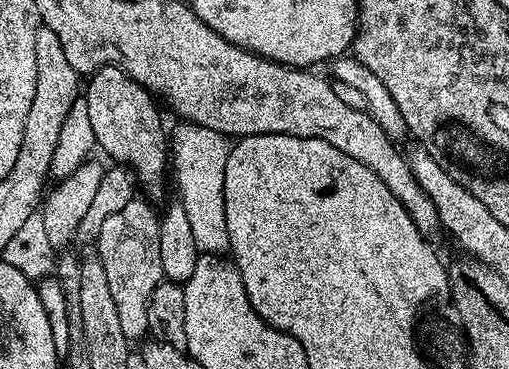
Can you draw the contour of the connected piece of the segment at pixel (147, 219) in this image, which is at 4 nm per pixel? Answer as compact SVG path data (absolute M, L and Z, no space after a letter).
M134 198L123 210L107 218L95 243L95 255L107 274L120 325L123 333L130 338L144 337L148 333L147 306L155 286L165 279L159 254L159 212L152 207L156 208L148 199Z

